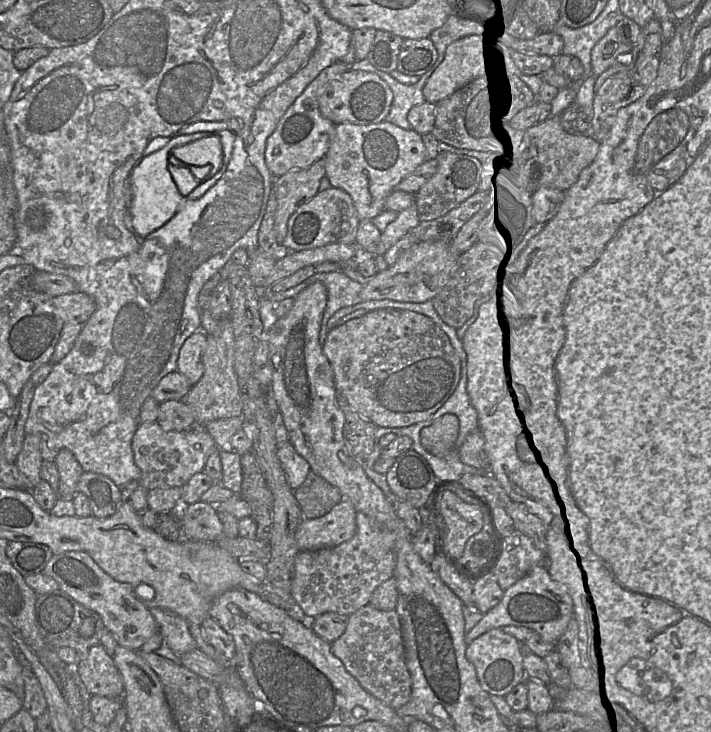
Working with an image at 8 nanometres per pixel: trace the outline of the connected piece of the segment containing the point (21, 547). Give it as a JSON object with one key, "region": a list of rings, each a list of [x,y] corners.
{"region":[[[10,541],[6,555],[12,565],[26,577],[41,573],[54,554],[45,544]]]}

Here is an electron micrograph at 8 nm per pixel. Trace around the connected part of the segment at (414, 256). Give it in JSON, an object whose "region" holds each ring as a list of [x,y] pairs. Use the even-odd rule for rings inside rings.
{"region":[[[422,242],[413,245],[402,252],[393,265],[376,273],[362,286],[361,302],[380,300],[412,304],[431,302],[448,283],[458,257],[450,251],[450,245],[441,242]]]}

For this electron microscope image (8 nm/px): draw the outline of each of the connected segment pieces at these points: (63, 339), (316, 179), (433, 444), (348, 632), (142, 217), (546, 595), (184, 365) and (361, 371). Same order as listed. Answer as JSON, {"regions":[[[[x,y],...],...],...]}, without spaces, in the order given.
{"regions":[[[[80,291],[52,297],[52,301],[64,323],[50,361],[55,364],[72,349],[78,335],[94,313],[96,304],[91,296]]],[[[325,157],[309,168],[289,171],[275,177],[273,191],[276,195],[275,239],[282,244],[287,234],[291,215],[317,193],[321,179],[325,176]]],[[[446,414],[420,431],[420,442],[431,454],[443,457],[454,448],[458,433],[458,418]]],[[[370,604],[348,616],[345,632],[331,643],[332,653],[360,685],[392,709],[411,699],[411,676],[405,662],[401,624],[395,610],[382,611]]],[[[195,132],[178,135],[172,137],[161,149],[141,158],[133,167],[129,183],[129,212],[131,213],[132,229],[134,232],[139,234],[141,237],[146,237],[166,224],[186,200],[199,199],[221,178],[226,167],[222,167],[214,177],[200,181],[199,185],[190,192],[190,194],[183,196],[180,194],[168,170],[169,155],[173,148],[210,136],[218,136],[222,144],[220,133],[213,134],[213,132]]],[[[538,564],[504,591],[501,601],[485,613],[468,634],[465,634],[465,643],[470,644],[477,637],[492,629],[517,626],[537,632],[547,643],[557,644],[572,617],[574,617],[574,611],[570,595],[550,577],[545,564]]],[[[202,331],[193,333],[183,344],[178,361],[177,372],[188,378],[195,385],[204,374],[202,362],[207,344],[207,335]]],[[[379,309],[369,311],[360,317],[348,320],[347,322],[334,327],[326,335],[324,343],[322,344],[322,351],[331,366],[335,389],[340,400],[350,406],[362,418],[368,419],[378,427],[403,428],[426,421],[448,400],[455,391],[460,380],[459,360],[449,340],[446,337],[441,337],[426,317],[409,312],[393,309]]]]}

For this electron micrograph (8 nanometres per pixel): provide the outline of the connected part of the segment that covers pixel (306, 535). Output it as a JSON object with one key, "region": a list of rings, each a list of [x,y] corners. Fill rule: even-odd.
{"region":[[[343,499],[327,514],[316,519],[303,519],[295,533],[300,551],[336,547],[356,533],[357,511],[353,503]]]}

